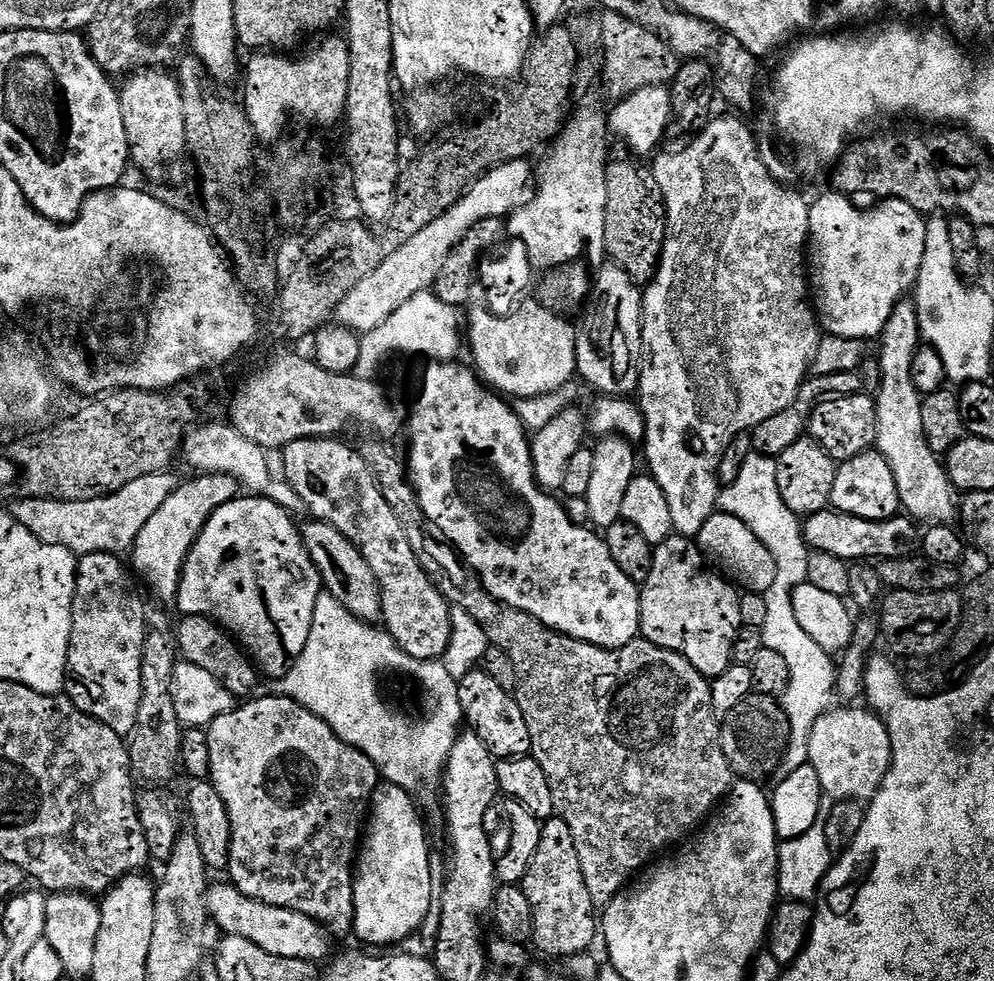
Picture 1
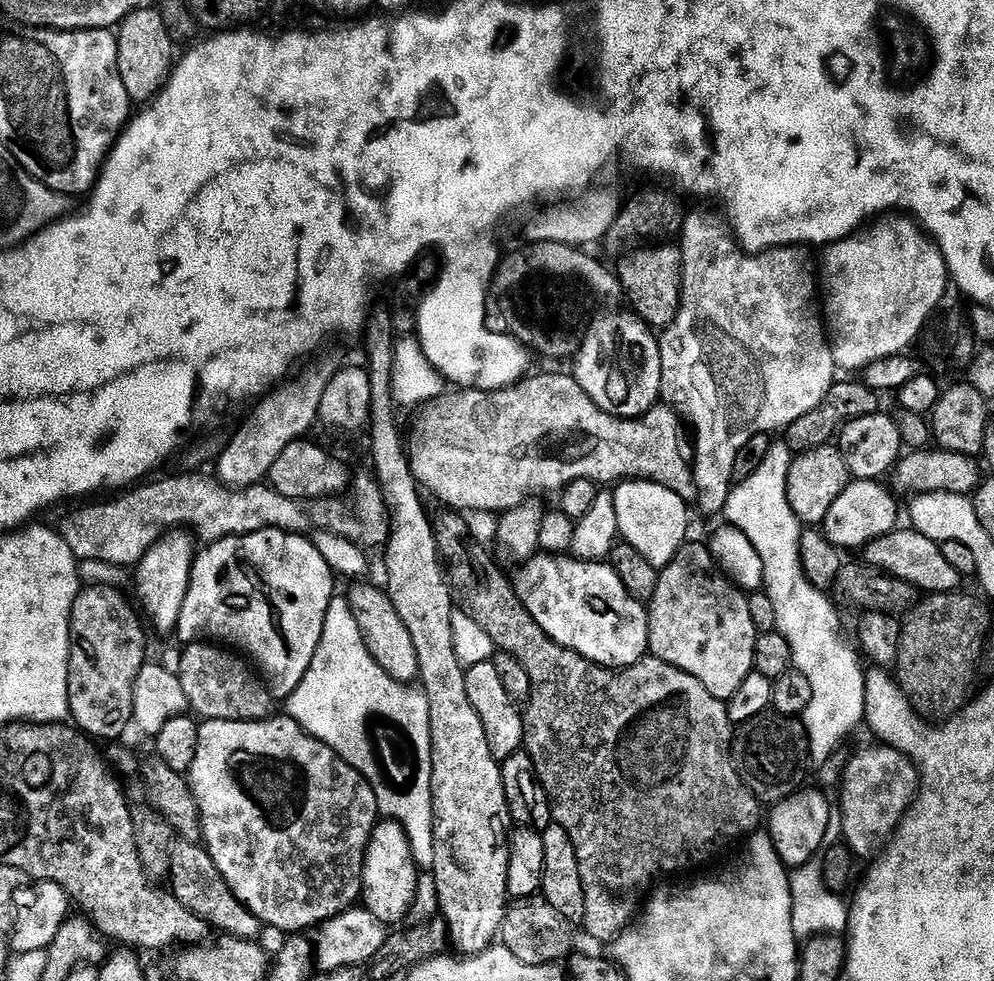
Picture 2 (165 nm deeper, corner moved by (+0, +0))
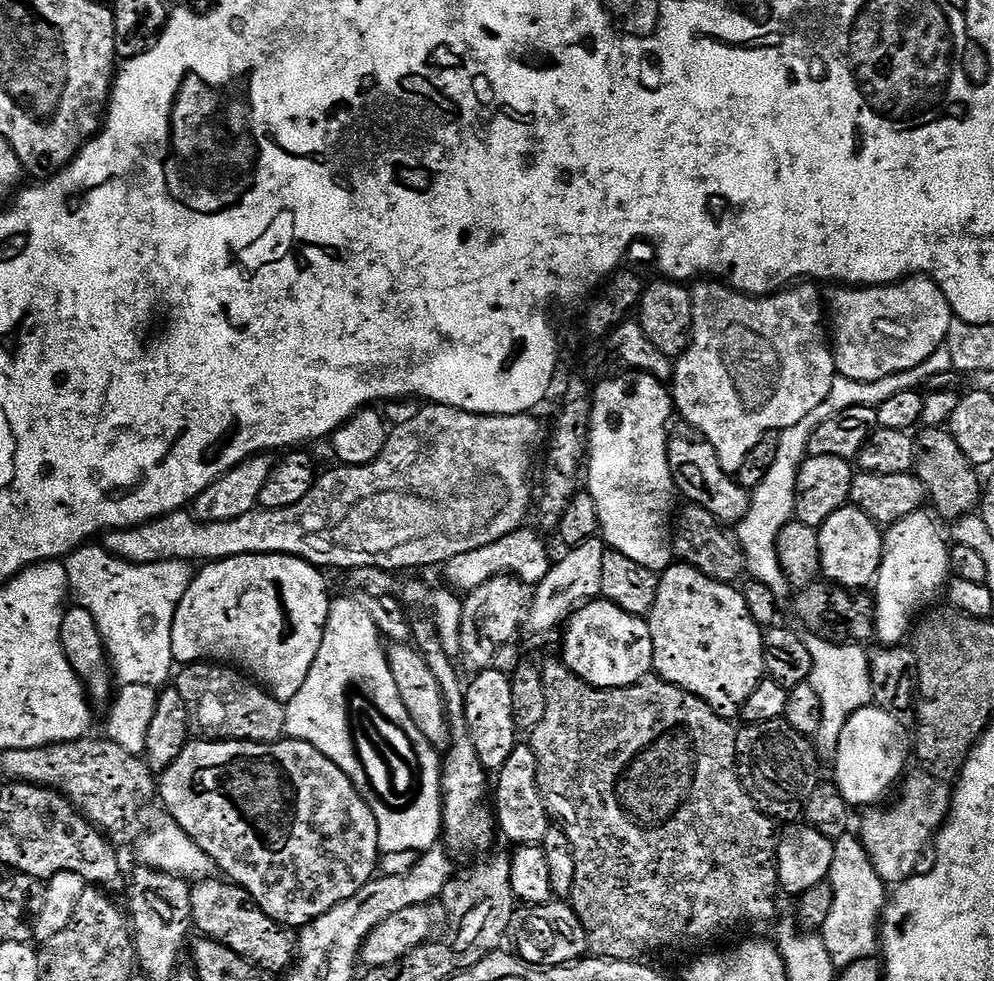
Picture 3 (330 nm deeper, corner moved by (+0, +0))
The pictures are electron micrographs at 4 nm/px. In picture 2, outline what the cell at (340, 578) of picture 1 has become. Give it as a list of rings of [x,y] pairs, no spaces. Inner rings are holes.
[[[356,582],[349,592],[346,592],[346,599],[350,610],[354,614],[354,622],[358,624],[358,630],[364,639],[366,650],[390,674],[390,678],[412,682],[420,675],[418,670],[418,653],[414,651],[414,642],[403,624],[402,618],[398,618],[398,610],[394,610],[394,602],[389,598],[387,591],[375,588],[372,584]]]

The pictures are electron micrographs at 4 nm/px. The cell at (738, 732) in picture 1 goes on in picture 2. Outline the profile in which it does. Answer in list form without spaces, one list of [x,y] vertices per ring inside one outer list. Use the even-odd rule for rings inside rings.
[[[771,710],[761,716],[750,718],[745,724],[735,729],[732,738],[732,766],[740,775],[740,780],[765,805],[773,806],[786,799],[801,787],[800,779],[804,776],[804,763],[809,763],[808,731],[804,729],[803,719],[794,716],[783,716]]]

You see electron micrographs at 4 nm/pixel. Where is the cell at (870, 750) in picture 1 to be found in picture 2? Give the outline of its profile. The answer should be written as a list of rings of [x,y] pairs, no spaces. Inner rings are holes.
[[[875,747],[864,748],[856,757],[853,755],[849,759],[844,770],[843,779],[838,785],[838,793],[840,792],[840,828],[844,831],[842,840],[843,843],[847,844],[853,857],[856,858],[868,855],[868,857],[871,857],[889,839],[901,817],[908,811],[908,807],[912,804],[918,791],[916,765],[911,763],[908,757],[903,756],[897,748]]]

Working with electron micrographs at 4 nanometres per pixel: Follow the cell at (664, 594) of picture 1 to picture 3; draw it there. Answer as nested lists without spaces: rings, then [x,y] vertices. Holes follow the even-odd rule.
[[[673,562],[659,573],[660,585],[654,606],[646,619],[652,639],[652,666],[660,679],[677,684],[705,700],[723,720],[735,721],[740,715],[740,705],[750,698],[754,686],[765,679],[764,632],[754,622],[746,598],[739,587],[708,577],[694,566]]]

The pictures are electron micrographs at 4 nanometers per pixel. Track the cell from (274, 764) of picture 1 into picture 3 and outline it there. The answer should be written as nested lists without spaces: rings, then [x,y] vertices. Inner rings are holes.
[[[204,738],[208,740],[193,739],[178,754],[178,762],[167,768],[158,780],[158,796],[164,799],[168,807],[167,815],[177,824],[183,832],[190,834],[202,850],[216,864],[217,869],[231,883],[237,884],[240,888],[248,891],[248,896],[260,909],[270,918],[274,918],[285,928],[299,930],[311,920],[317,920],[326,910],[346,902],[346,898],[354,898],[362,886],[366,886],[377,875],[378,865],[381,863],[382,853],[379,848],[378,822],[370,810],[370,806],[360,797],[358,790],[352,784],[352,779],[334,763],[322,750],[310,746],[310,742],[281,738],[263,744],[262,742],[250,742],[249,740],[229,740],[227,738]]]

